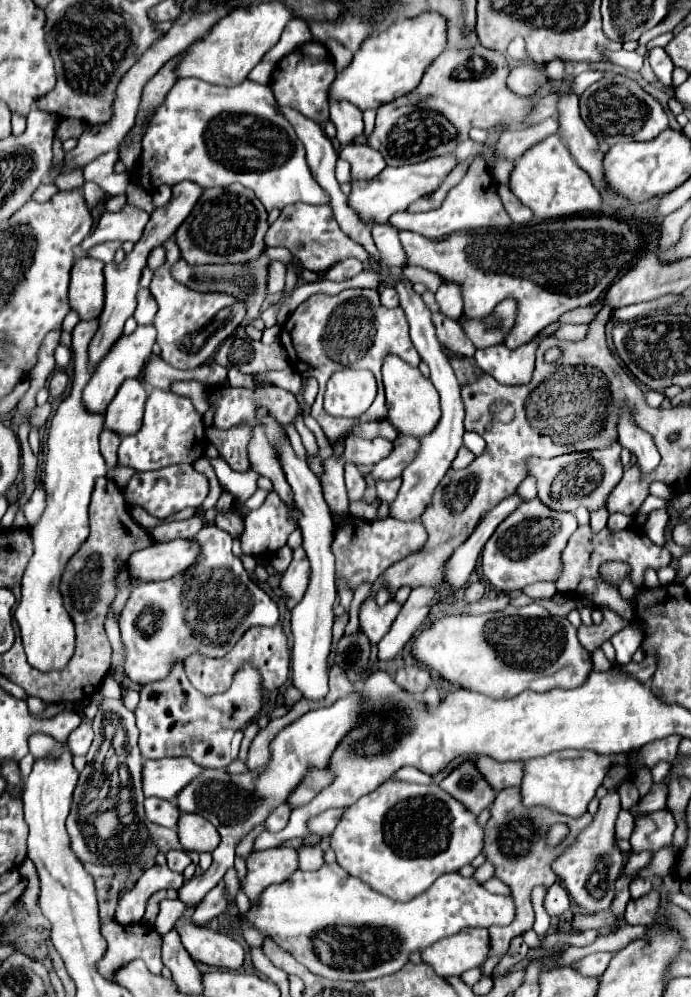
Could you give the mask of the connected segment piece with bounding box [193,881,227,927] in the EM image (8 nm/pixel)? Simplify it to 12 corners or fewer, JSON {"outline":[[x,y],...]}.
{"outline":[[225,883],[213,887],[193,913],[197,927],[225,911]]}

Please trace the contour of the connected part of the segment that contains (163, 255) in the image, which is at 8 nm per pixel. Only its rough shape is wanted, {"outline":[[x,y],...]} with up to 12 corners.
{"outline":[[157,247],[151,251],[147,265],[157,269],[167,259],[167,249]]}

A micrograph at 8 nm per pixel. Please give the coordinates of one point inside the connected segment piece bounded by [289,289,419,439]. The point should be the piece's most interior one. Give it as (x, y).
(352, 330)

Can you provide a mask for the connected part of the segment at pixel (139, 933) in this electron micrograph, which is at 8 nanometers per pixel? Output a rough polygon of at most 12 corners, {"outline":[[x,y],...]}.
{"outline":[[101,925],[107,951],[97,969],[111,979],[143,959],[161,975],[161,935],[153,925]]}

